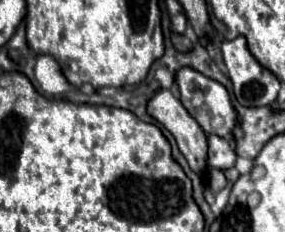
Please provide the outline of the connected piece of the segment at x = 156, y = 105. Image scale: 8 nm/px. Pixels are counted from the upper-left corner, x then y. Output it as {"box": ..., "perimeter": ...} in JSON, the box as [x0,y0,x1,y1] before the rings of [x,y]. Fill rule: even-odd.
{"box":[147,90,207,176],"perimeter":[[[159,90],[147,104],[147,112],[175,136],[191,170],[203,176],[207,170],[207,134],[189,116],[183,104],[169,90]]]}

